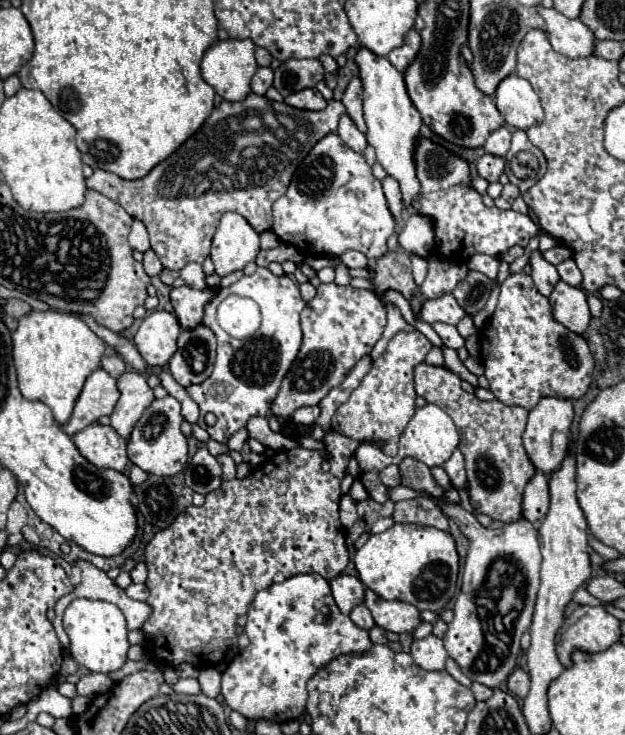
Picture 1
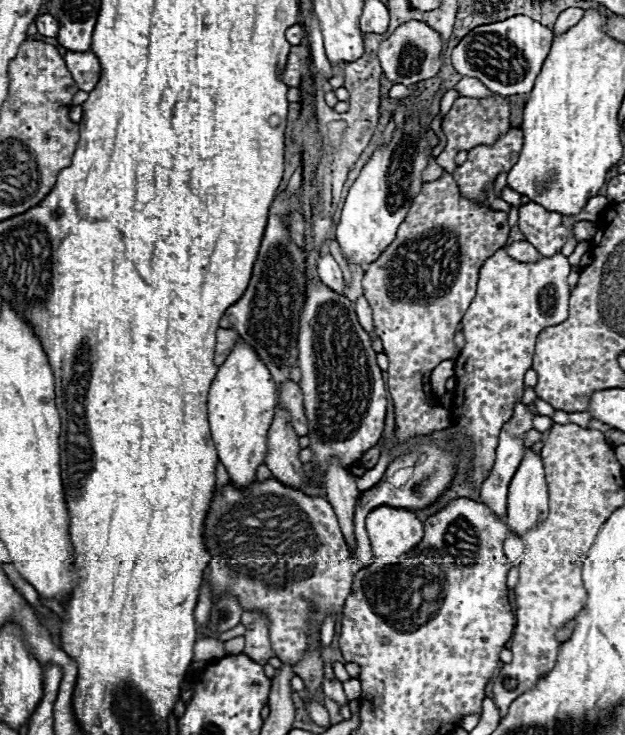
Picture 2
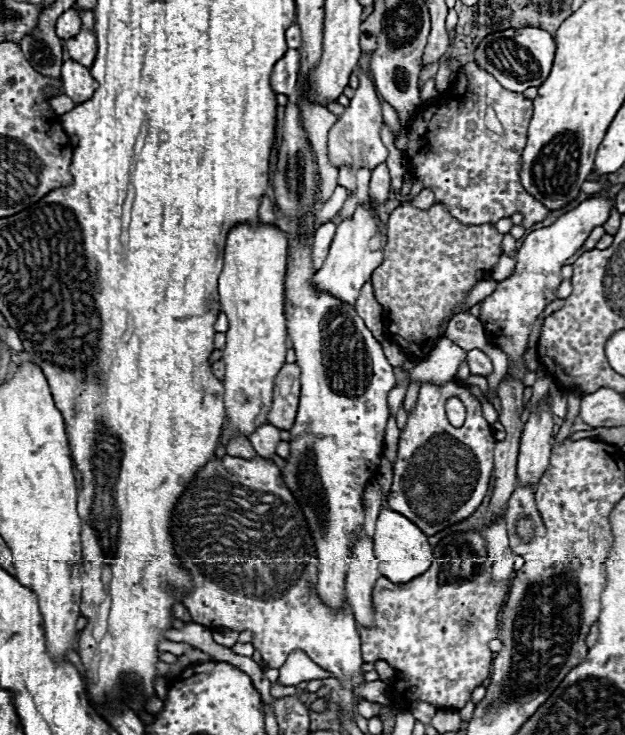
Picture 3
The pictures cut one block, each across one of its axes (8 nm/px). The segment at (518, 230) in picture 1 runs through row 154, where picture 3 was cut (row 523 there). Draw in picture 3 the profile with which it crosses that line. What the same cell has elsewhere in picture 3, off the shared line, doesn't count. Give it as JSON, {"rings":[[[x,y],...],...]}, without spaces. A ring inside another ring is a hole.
{"rings":[[[456,378],[442,386],[424,382],[408,414],[406,428],[400,434],[388,506],[418,524],[428,536],[470,518],[482,504],[492,478],[494,442],[494,432],[482,418],[480,400],[470,394],[468,386],[460,384]],[[450,396],[458,396],[466,406],[466,422],[460,428],[454,428],[446,418],[444,404]]]}

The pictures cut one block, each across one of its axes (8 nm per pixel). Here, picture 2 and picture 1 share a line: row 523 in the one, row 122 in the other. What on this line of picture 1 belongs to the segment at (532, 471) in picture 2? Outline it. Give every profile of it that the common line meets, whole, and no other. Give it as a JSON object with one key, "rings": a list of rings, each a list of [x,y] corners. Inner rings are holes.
{"rings":[[[512,74],[498,84],[494,102],[506,124],[516,130],[528,130],[544,120],[538,94],[530,88],[530,82],[518,74]]]}

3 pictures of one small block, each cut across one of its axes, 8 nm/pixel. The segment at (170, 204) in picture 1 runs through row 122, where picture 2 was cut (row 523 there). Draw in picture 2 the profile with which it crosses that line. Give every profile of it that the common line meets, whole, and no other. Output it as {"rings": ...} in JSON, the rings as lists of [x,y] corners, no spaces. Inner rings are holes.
{"rings":[[[276,478],[262,482],[254,480],[246,488],[236,488],[228,482],[222,490],[214,490],[204,520],[204,544],[210,554],[210,566],[204,570],[204,580],[212,586],[212,602],[230,592],[244,610],[266,614],[272,648],[282,662],[294,666],[302,660],[306,648],[310,648],[308,632],[314,628],[312,622],[316,622],[316,636],[320,636],[320,626],[328,616],[332,616],[334,622],[342,618],[342,608],[352,588],[354,562],[350,560],[336,514],[324,498],[308,496],[296,488],[284,486]]]}

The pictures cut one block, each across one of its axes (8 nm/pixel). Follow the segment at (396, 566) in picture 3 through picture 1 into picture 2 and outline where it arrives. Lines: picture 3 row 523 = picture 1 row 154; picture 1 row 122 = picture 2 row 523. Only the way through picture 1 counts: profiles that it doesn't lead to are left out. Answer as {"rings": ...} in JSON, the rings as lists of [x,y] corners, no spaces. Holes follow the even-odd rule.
{"rings":[[[378,506],[366,518],[366,530],[376,560],[390,562],[414,548],[422,536],[424,526],[410,510]]]}

